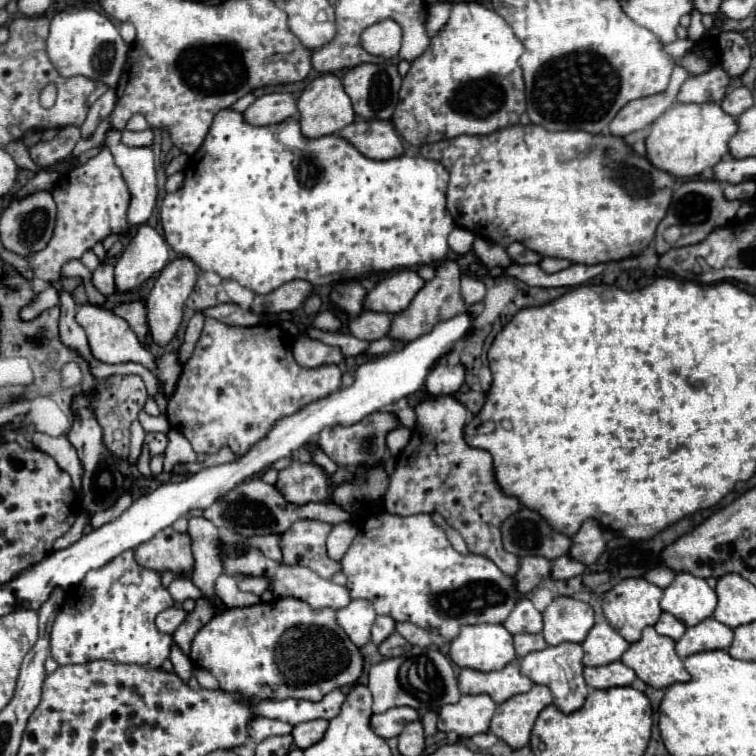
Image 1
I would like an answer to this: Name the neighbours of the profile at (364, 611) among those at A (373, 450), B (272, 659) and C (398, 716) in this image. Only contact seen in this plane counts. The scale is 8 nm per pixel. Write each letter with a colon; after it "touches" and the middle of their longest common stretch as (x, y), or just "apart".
A: apart
B: touches (344, 631)
C: apart

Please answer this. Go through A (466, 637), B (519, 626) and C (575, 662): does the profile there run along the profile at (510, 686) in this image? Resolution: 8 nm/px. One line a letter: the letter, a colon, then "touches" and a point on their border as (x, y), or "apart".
A: touches (486, 671)
B: apart
C: touches (523, 674)

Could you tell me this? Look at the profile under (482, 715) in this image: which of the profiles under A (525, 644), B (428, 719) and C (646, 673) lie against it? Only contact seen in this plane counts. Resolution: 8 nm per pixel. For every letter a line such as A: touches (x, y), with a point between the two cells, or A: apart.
A: apart
B: touches (436, 723)
C: apart

